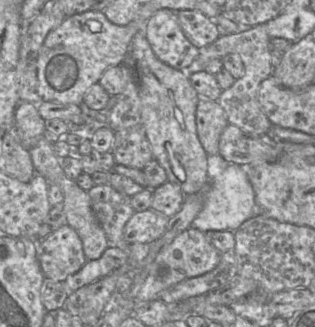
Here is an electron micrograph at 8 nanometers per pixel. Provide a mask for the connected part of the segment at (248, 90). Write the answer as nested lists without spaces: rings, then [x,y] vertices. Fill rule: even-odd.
[[[266,24],[243,28],[236,33],[222,33],[213,43],[199,48],[198,56],[188,69],[188,72],[204,71],[206,65],[212,59],[222,59],[228,54],[238,54],[244,64],[244,75],[236,79],[231,87],[223,90],[217,102],[223,108],[229,124],[237,126],[248,134],[257,136],[270,134],[272,126],[258,100],[258,90],[261,82],[273,74],[270,38],[266,31]]]

